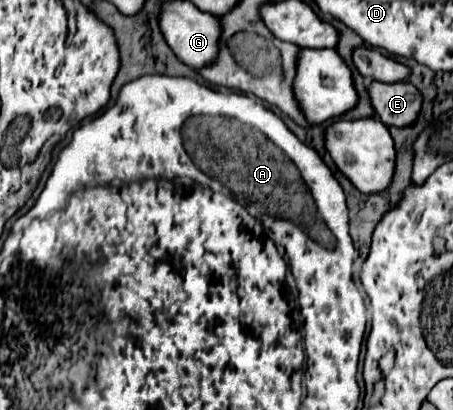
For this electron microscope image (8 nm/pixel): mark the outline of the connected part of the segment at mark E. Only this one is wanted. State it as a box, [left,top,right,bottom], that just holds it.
[369,82,423,128]

